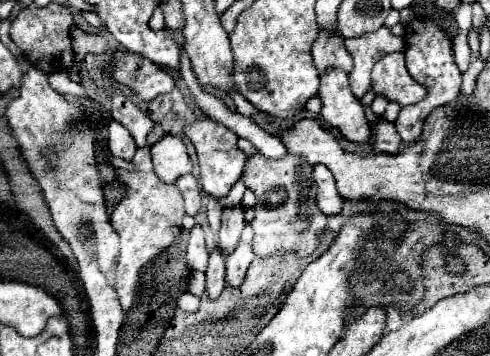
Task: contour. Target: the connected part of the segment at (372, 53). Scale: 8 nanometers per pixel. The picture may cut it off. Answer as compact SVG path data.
M386 26L372 34L362 34L360 38L348 38L344 40L344 44L354 58L354 68L350 72L350 88L356 98L362 98L370 88L372 66L382 56L392 52L406 52L408 48L406 38L394 36L392 30Z

